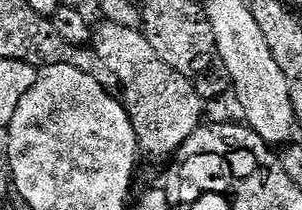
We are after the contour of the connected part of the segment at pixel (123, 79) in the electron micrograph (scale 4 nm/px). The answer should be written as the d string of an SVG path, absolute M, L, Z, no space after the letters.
M105 19L100 24L99 28L97 25L93 29L92 47L98 54L101 67L103 69L107 68L118 79L118 84L122 87L120 99L136 132L139 149L145 155L147 152L150 156L173 157L174 153L178 151L178 147L184 144L185 140L203 123L203 97L198 95L198 90L193 80L182 76L176 70L172 70L172 66L168 66L161 60L156 54L156 50L152 50L148 38L142 31L118 26L115 22Z

